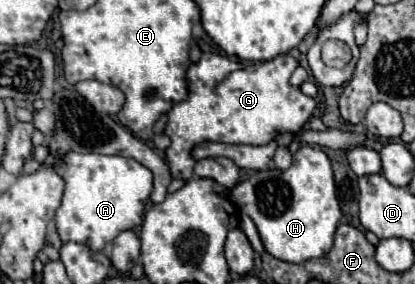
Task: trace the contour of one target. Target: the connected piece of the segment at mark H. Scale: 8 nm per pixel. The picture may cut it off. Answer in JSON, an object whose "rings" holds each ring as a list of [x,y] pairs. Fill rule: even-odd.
{"rings":[[[301,145],[287,171],[257,171],[251,179],[241,181],[229,197],[253,219],[269,255],[287,263],[303,263],[331,251],[341,207],[335,193],[331,161],[321,147]]]}

